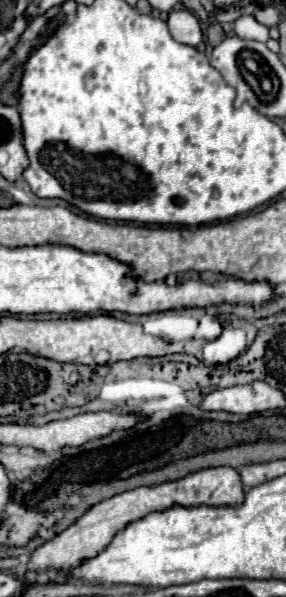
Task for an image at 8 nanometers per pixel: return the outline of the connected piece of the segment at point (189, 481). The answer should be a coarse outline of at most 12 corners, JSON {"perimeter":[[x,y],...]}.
{"perimeter":[[235,468],[191,472],[91,506],[31,554],[67,570],[99,554],[131,520],[171,504],[235,504]]}

